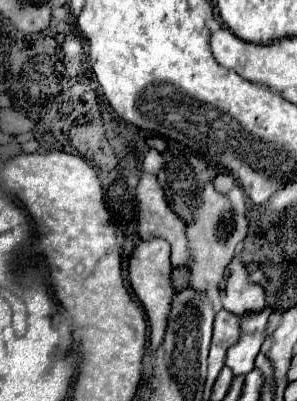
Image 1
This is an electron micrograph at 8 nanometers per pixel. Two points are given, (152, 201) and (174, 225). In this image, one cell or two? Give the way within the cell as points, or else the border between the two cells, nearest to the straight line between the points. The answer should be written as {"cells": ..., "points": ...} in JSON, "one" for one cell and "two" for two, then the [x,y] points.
{"cells":"one","points":[[162,215]]}

